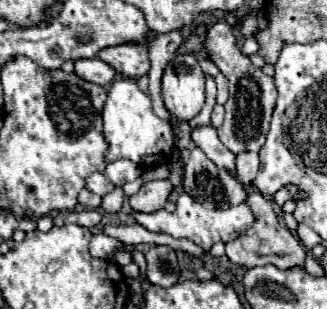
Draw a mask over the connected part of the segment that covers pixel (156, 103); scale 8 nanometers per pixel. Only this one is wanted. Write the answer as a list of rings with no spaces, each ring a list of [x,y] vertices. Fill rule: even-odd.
[[[175,30],[169,34],[157,34],[155,32],[155,40],[151,40],[149,48],[149,62],[151,62],[151,70],[149,70],[149,96],[153,100],[153,108],[155,114],[161,116],[163,120],[169,120],[169,112],[163,106],[161,100],[161,74],[165,70],[165,66],[173,60],[177,48],[183,42],[183,32]]]

